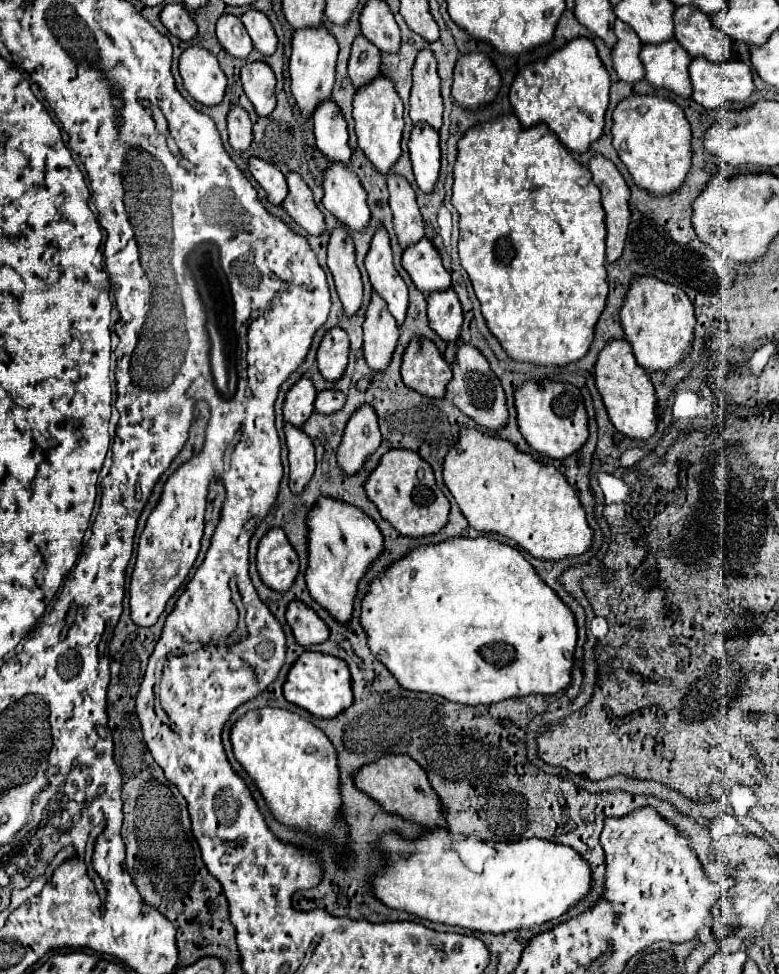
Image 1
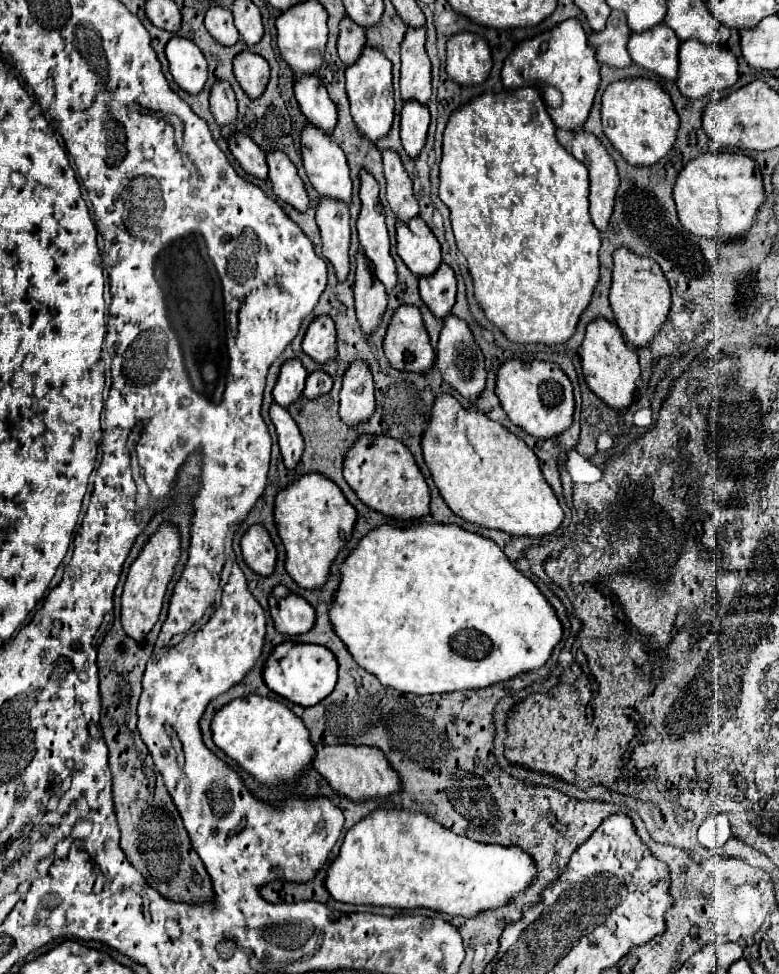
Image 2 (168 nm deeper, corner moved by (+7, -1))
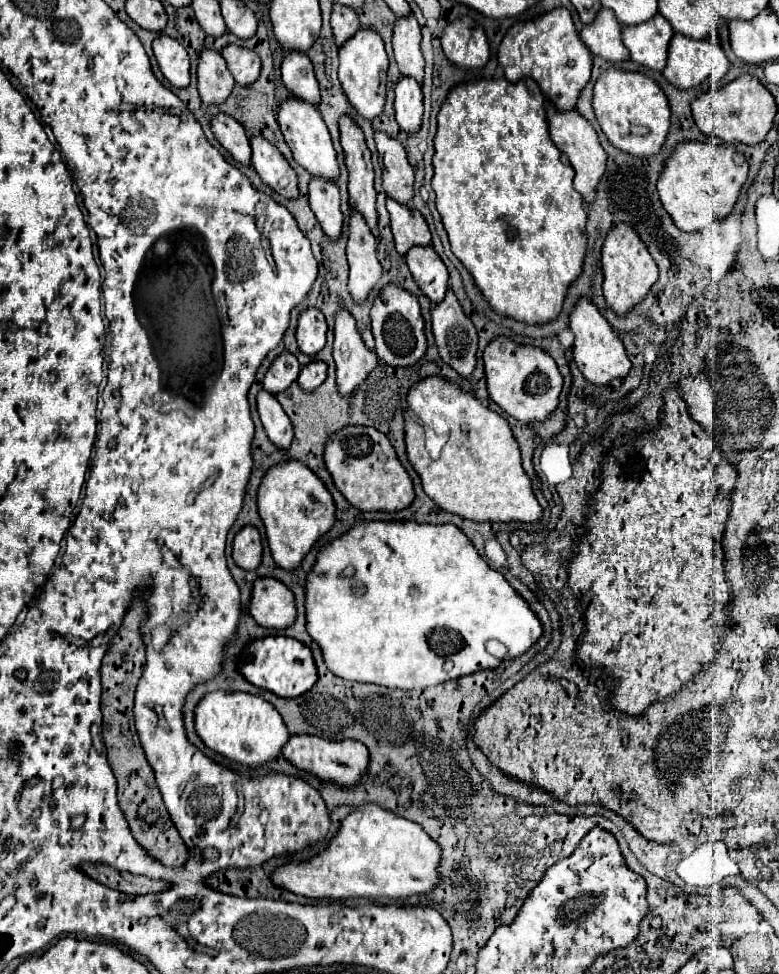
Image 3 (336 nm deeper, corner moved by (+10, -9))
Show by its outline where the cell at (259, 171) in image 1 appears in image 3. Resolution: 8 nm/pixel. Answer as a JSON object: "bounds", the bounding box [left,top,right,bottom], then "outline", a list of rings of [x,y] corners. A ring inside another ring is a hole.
{"bounds":[211,114,251,164],"outline":[[[215,114],[211,120],[211,128],[215,138],[219,140],[219,144],[241,164],[249,164],[251,162],[251,146],[249,146],[249,138],[245,134],[245,130],[241,128],[241,124],[237,124],[237,120],[233,120],[233,116],[225,116],[225,114]]]}

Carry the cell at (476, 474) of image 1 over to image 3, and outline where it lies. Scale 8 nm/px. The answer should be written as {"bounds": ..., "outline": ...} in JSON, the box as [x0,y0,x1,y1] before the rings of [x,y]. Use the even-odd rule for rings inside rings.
{"bounds":[407,376,543,522],"outline":[[[441,376],[423,378],[411,386],[407,404],[407,458],[421,478],[425,494],[445,512],[477,522],[535,522],[541,518],[543,510],[533,494],[531,480],[521,466],[519,446],[505,418]],[[427,428],[433,428],[437,434],[449,434],[439,460],[431,460],[425,450]]]}

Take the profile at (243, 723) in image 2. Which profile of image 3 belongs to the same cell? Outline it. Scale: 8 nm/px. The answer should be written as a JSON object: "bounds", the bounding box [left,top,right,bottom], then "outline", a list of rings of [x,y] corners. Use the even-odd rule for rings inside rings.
{"bounds":[195,692,289,766],"outline":[[[209,692],[195,706],[195,732],[207,748],[247,766],[259,766],[281,754],[281,746],[289,740],[281,714],[261,696],[247,692]]]}

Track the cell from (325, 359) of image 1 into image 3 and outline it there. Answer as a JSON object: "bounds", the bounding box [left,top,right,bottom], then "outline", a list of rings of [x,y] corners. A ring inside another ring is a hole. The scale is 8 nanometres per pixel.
{"bounds":[295,308,327,356],"outline":[[[307,308],[299,314],[295,336],[301,352],[315,356],[325,346],[325,334],[327,334],[327,324],[319,308]]]}

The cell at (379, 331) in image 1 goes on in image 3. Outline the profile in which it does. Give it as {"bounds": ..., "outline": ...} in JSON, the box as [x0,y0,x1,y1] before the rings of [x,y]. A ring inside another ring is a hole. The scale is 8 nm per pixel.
{"bounds":[347,208,381,300],"outline":[[[353,208],[349,218],[347,260],[351,268],[349,292],[355,300],[363,300],[381,278],[381,264],[377,260],[377,238],[365,224],[365,218]]]}

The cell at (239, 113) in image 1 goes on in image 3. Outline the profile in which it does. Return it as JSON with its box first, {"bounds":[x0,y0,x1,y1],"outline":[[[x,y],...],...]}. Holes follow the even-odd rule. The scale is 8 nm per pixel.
{"bounds":[197,48,235,104],"outline":[[[203,48],[197,64],[197,88],[203,104],[221,104],[227,100],[235,80],[215,48]]]}

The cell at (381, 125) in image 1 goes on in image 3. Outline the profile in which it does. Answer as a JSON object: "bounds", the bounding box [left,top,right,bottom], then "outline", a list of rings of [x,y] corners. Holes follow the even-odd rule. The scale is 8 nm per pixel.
{"bounds":[339,28,387,120],"outline":[[[359,28],[341,48],[339,48],[339,80],[355,110],[373,120],[381,114],[385,104],[385,84],[387,84],[387,54],[383,40],[373,28]]]}

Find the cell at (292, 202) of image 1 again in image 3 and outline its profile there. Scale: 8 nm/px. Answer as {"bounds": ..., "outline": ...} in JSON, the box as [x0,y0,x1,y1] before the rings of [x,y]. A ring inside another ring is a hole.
{"bounds":[249,136,297,198],"outline":[[[251,136],[249,142],[253,150],[251,166],[257,170],[261,180],[269,184],[277,194],[285,198],[297,198],[297,174],[281,156],[281,152],[263,136]]]}

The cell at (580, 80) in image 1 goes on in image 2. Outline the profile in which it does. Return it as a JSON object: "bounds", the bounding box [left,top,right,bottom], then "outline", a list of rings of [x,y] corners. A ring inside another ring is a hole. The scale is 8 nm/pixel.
{"bounds":[502,18,600,132],"outline":[[[572,18],[516,46],[516,50],[504,62],[502,82],[506,90],[518,90],[526,86],[526,82],[542,82],[546,86],[554,86],[556,90],[560,90],[562,106],[558,106],[556,110],[548,110],[548,112],[556,128],[564,128],[572,132],[576,128],[582,128],[590,114],[594,96],[600,86],[598,70],[600,70],[600,64],[594,58],[594,50],[588,46],[586,32],[582,30],[580,22]]]}

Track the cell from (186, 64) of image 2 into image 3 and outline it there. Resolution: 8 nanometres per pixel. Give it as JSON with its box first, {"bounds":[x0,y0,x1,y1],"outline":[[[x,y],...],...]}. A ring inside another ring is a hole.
{"bounds":[153,34,189,88],"outline":[[[165,34],[157,36],[153,40],[153,54],[159,64],[159,70],[175,88],[189,86],[189,56],[177,40]]]}

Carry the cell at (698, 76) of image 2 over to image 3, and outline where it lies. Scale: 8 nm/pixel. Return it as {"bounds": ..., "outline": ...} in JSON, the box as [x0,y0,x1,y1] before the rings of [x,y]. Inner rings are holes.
{"bounds":[663,36,729,90],"outline":[[[673,36],[663,76],[673,86],[687,90],[709,80],[711,74],[713,82],[719,82],[727,68],[729,60],[715,36],[709,40],[685,40],[685,36]]]}

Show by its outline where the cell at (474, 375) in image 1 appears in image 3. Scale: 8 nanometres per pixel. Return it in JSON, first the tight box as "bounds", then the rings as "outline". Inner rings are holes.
{"bounds":[431,286,477,376],"outline":[[[451,286],[445,300],[433,304],[431,320],[435,344],[439,348],[443,362],[453,366],[461,376],[471,376],[475,368],[477,330],[469,316],[463,314]]]}

